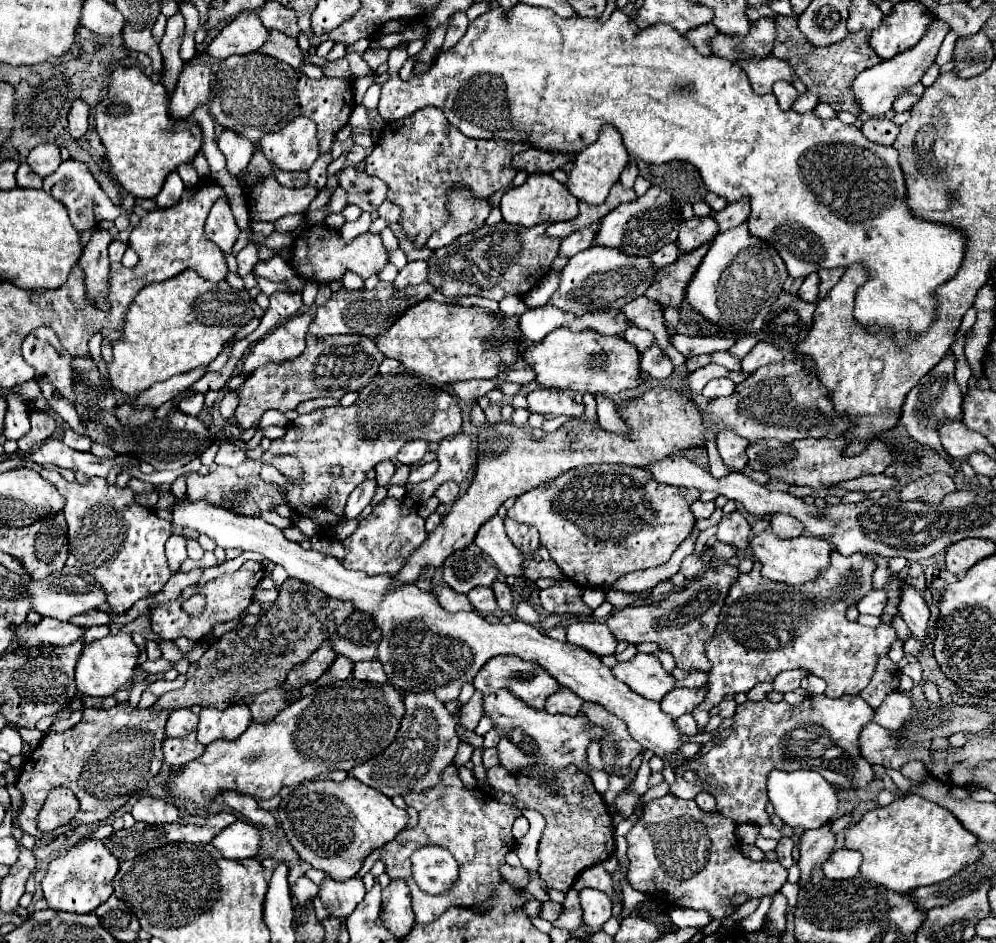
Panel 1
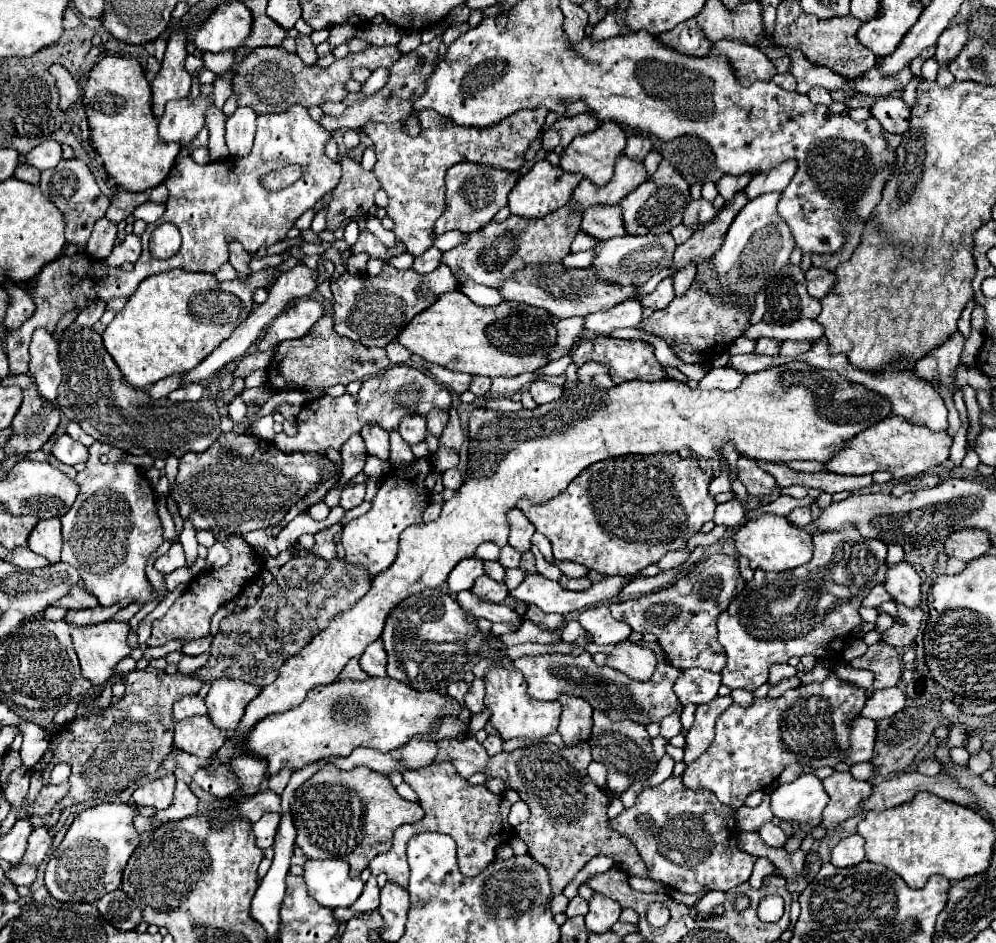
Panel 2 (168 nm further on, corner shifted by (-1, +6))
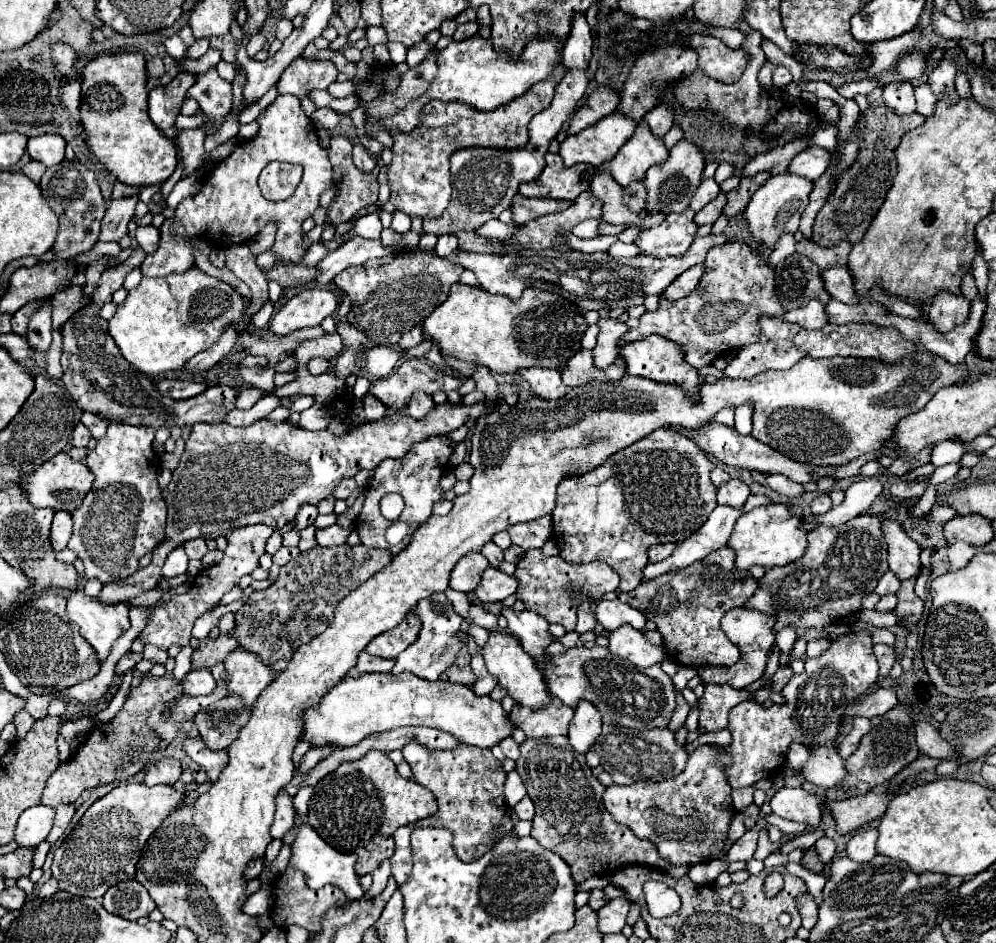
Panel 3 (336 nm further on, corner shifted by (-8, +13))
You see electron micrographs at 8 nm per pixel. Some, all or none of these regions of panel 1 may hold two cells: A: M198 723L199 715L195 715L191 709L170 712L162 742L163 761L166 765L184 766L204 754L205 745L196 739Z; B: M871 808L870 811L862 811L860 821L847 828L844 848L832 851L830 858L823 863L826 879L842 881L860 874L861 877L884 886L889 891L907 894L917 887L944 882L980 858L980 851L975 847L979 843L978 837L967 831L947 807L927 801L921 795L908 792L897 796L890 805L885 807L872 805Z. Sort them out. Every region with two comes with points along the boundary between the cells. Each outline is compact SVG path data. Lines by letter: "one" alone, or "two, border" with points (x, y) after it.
A: two, border (196, 732), (191, 731), (187, 735), (176, 738), (165, 738)
B: two, border (844, 848), (852, 847), (861, 855), (862, 860), (858, 867), (859, 873)

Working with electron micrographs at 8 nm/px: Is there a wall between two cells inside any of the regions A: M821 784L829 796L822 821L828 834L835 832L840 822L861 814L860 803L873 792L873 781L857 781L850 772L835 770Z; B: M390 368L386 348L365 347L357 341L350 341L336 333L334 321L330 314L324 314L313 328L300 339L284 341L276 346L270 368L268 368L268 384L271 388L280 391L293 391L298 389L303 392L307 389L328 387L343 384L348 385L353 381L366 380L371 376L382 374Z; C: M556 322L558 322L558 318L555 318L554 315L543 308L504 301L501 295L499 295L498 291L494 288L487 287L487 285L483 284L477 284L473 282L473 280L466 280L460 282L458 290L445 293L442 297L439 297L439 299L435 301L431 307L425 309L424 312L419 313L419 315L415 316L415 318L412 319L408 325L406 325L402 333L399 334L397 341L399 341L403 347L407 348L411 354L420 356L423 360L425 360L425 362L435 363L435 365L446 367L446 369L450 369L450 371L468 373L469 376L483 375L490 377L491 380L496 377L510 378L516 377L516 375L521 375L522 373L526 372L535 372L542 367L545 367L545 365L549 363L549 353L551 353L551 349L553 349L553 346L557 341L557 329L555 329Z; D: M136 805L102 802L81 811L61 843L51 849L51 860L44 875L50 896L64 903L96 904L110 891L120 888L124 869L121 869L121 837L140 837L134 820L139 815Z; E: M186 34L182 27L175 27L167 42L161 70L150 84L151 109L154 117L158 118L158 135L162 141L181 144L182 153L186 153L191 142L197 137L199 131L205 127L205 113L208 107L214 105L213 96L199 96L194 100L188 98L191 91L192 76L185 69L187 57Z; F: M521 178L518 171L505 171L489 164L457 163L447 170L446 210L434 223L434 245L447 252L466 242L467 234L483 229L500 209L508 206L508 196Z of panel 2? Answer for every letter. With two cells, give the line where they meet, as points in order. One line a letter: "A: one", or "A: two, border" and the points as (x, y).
A: one
B: one
C: two, border (458, 290), (480, 305), (493, 305), (504, 301)
D: one
E: two, border (187, 98), (172, 100), (164, 108), (159, 118)
F: two, border (466, 234), (460, 230), (453, 229), (434, 236)

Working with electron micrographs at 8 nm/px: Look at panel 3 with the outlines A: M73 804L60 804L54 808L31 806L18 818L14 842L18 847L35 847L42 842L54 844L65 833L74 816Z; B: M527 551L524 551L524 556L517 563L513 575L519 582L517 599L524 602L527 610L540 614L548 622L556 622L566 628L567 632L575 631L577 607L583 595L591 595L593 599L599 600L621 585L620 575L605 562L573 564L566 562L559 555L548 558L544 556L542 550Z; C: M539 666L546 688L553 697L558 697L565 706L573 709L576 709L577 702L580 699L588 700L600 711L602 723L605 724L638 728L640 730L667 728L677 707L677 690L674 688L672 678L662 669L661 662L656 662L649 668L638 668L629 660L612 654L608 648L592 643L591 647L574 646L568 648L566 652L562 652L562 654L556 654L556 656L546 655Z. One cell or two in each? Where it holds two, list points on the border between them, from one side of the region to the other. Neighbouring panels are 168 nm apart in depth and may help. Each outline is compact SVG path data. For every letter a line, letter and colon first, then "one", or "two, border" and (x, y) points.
A: two, border (55, 809), (51, 827), (48, 830), (45, 841)
B: one
C: one

